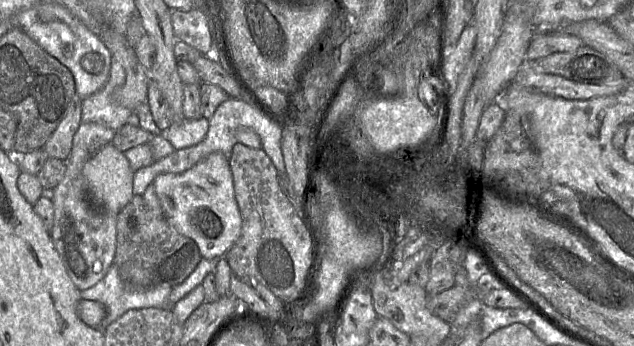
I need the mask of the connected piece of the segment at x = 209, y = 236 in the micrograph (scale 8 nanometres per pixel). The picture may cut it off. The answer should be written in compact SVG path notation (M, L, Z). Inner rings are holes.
M213 152L180 174L159 174L152 185L167 222L194 240L204 259L219 260L240 238L242 216L235 197L229 160L223 153Z

